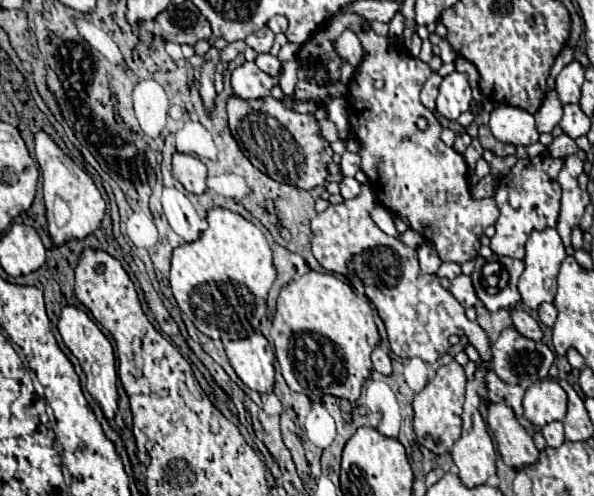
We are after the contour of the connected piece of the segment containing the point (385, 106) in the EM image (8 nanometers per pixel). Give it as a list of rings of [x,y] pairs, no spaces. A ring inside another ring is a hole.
[[[373,31],[367,33],[357,33],[363,47],[365,47],[365,57],[357,65],[357,75],[349,83],[347,91],[347,101],[349,101],[349,125],[351,131],[357,135],[361,141],[361,169],[367,173],[371,187],[377,195],[377,203],[387,207],[389,211],[401,215],[403,219],[409,221],[409,227],[421,233],[425,239],[433,241],[437,247],[437,253],[443,261],[455,261],[455,263],[465,263],[477,255],[473,245],[477,239],[483,235],[483,231],[493,225],[499,217],[499,209],[495,205],[495,199],[481,199],[475,201],[469,195],[467,187],[467,163],[459,153],[455,153],[451,147],[445,147],[445,143],[439,139],[441,125],[435,119],[435,115],[429,109],[423,109],[419,101],[419,93],[427,77],[433,73],[427,63],[421,59],[413,59],[405,53],[401,45],[389,47],[387,37],[379,37]],[[381,79],[383,87],[375,87],[375,81]],[[425,117],[427,119],[427,129],[421,131],[417,127],[417,119]]]

